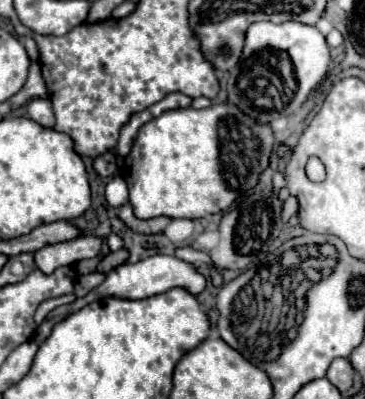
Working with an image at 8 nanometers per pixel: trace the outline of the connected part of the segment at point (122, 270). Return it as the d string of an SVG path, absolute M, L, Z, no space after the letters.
M155 254L155 256L139 260L135 264L125 262L125 264L117 266L115 270L111 270L107 274L107 278L105 278L105 282L101 286L97 286L87 296L77 298L71 304L55 308L53 312L69 312L71 314L71 312L83 308L85 304L89 304L93 300L99 300L99 298L105 298L105 296L115 296L115 298L125 298L125 300L141 300L141 298L149 298L149 296L155 296L155 294L163 294L163 292L167 292L171 288L183 288L183 290L187 290L187 292L191 292L195 296L205 288L205 282L207 280L191 264L187 264L187 262L183 262L183 260L179 260L175 256Z

